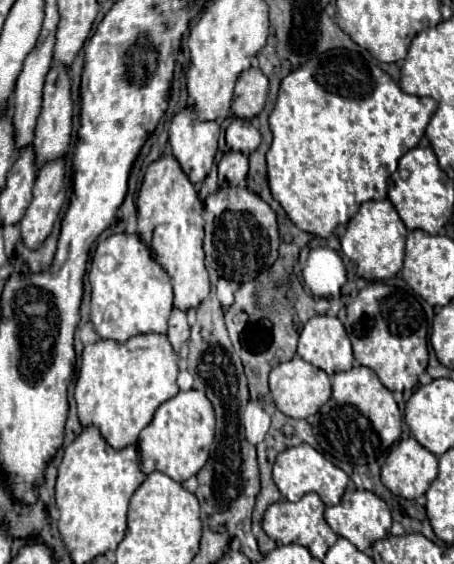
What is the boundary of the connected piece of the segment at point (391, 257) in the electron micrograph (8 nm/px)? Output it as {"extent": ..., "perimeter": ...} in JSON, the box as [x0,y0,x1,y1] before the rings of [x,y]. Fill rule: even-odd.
{"extent":[341,199,407,281],"perimeter":[[[389,199],[367,201],[361,205],[357,215],[349,221],[347,233],[341,239],[341,247],[343,253],[355,263],[359,277],[369,281],[381,281],[381,279],[395,277],[401,271],[405,237],[407,237],[407,227]]]}

